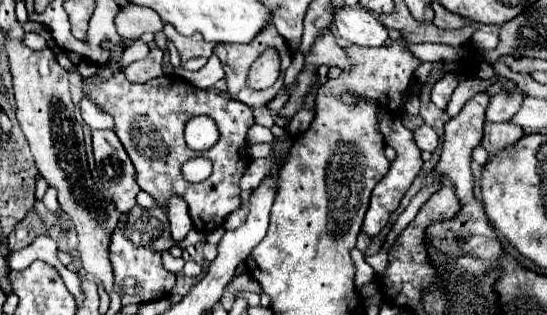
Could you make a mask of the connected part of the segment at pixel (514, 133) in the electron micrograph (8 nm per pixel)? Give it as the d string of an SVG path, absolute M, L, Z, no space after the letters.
M485 122L485 136L483 136L483 148L489 152L489 156L495 156L503 148L515 144L523 136L523 128L513 122Z

